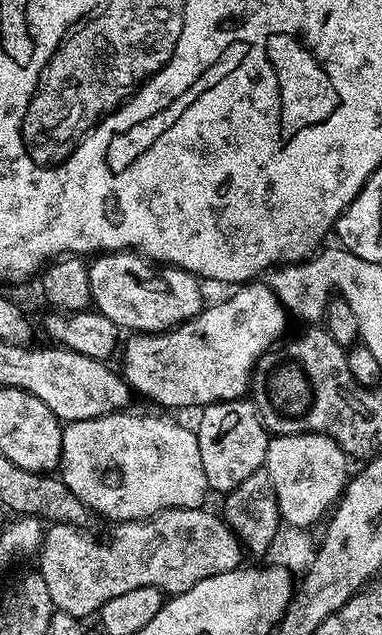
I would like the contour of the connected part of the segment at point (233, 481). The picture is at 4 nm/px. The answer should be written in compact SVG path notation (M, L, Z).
M247 398L209 403L199 415L200 420L194 423L194 430L208 486L213 492L233 491L242 485L242 481L246 481L246 477L264 467L270 432L262 425L256 406Z

